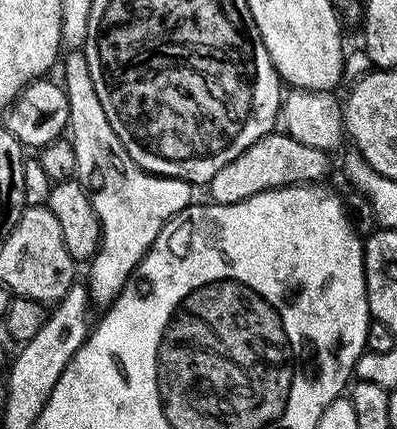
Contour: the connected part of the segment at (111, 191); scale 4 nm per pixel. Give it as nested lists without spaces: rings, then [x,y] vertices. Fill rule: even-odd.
[[[85,51],[71,52],[74,53],[67,58],[64,72],[64,87],[70,107],[68,138],[76,150],[76,179],[85,188],[102,228],[100,247],[88,264],[88,287],[95,305],[109,306],[122,293],[122,287],[134,275],[135,268],[156,242],[162,227],[174,213],[190,207],[192,186],[187,180],[159,178],[134,163],[120,138],[116,138],[116,130],[112,130],[112,122],[108,122],[104,106],[100,106],[100,98],[96,98]]]

